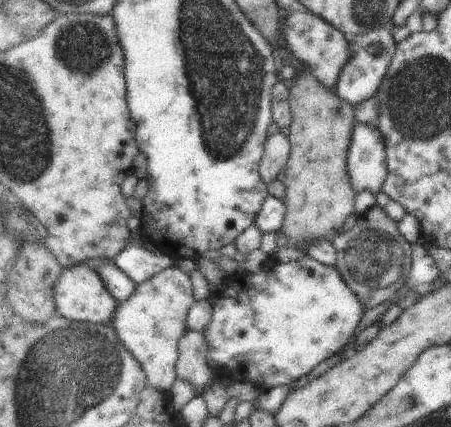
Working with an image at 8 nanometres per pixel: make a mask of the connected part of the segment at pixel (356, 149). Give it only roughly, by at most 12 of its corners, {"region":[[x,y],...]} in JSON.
{"region":[[358,122],[348,162],[357,193],[384,191],[390,167],[378,124]]}

